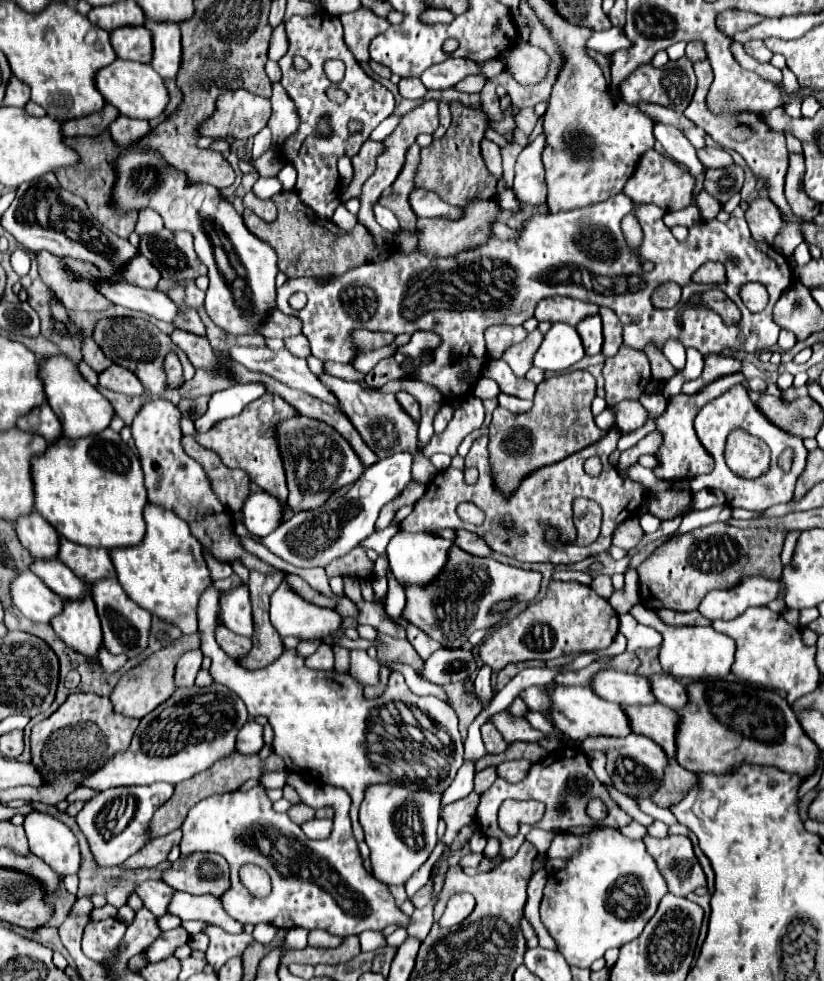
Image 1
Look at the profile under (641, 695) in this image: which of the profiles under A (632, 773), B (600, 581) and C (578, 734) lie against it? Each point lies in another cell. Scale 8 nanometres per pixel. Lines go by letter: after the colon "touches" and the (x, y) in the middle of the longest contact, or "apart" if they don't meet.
A: apart
B: apart
C: touches (603, 697)

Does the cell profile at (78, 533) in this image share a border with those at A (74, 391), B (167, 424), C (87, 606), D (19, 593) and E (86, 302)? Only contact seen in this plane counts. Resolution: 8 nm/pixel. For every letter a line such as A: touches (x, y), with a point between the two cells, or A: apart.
A: touches (86, 436)
B: touches (144, 477)
C: apart
D: apart
E: apart

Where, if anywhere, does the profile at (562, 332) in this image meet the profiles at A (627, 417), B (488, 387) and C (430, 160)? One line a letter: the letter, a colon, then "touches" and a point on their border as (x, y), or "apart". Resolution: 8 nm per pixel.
A: apart
B: apart
C: apart

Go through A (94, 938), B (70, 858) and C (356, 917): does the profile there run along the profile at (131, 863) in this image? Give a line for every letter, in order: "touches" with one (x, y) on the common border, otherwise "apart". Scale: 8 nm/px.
A: apart
B: apart
C: touches (182, 835)

